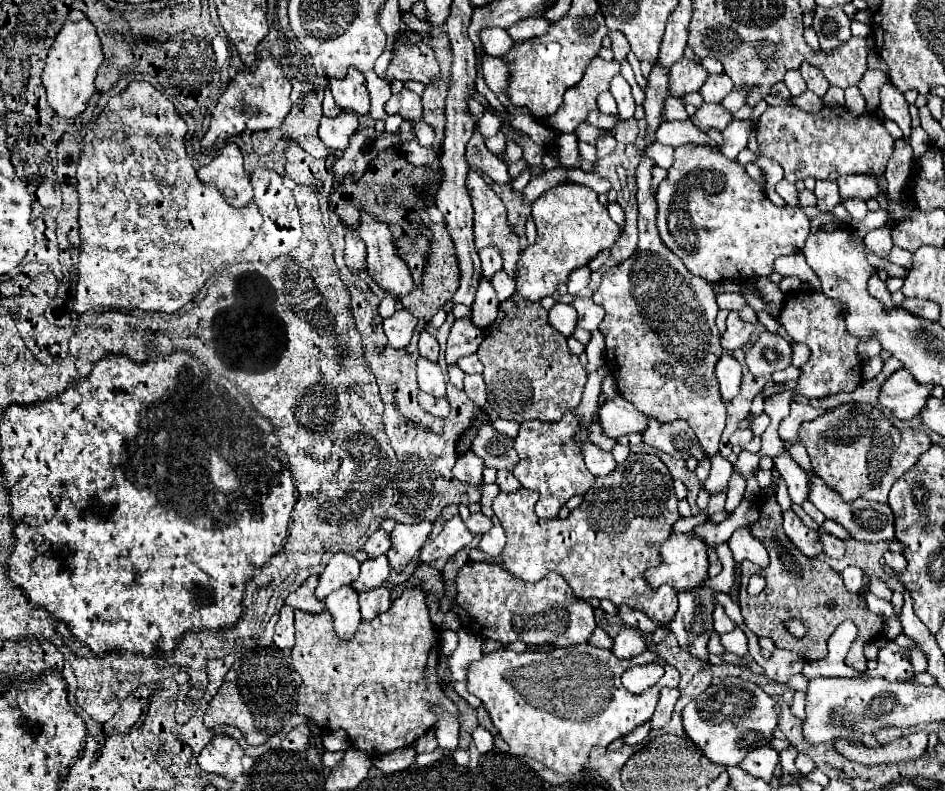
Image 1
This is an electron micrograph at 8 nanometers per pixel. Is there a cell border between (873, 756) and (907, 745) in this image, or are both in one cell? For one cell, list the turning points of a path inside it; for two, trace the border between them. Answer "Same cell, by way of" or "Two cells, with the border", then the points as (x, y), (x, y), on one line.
Same cell, by way of (890, 753)

